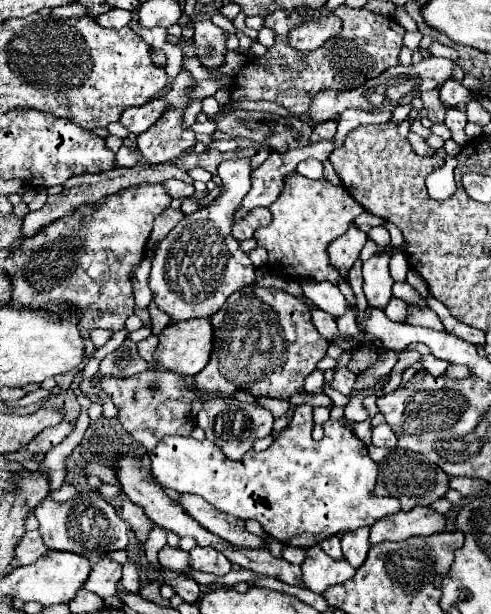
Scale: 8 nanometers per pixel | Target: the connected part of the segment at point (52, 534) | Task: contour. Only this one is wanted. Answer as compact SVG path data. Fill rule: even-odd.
M85 492L79 498L67 500L63 504L49 496L35 508L39 520L39 532L43 542L51 550L67 550L87 558L103 558L113 550L123 550L127 546L127 522L115 512L115 508L97 492Z

